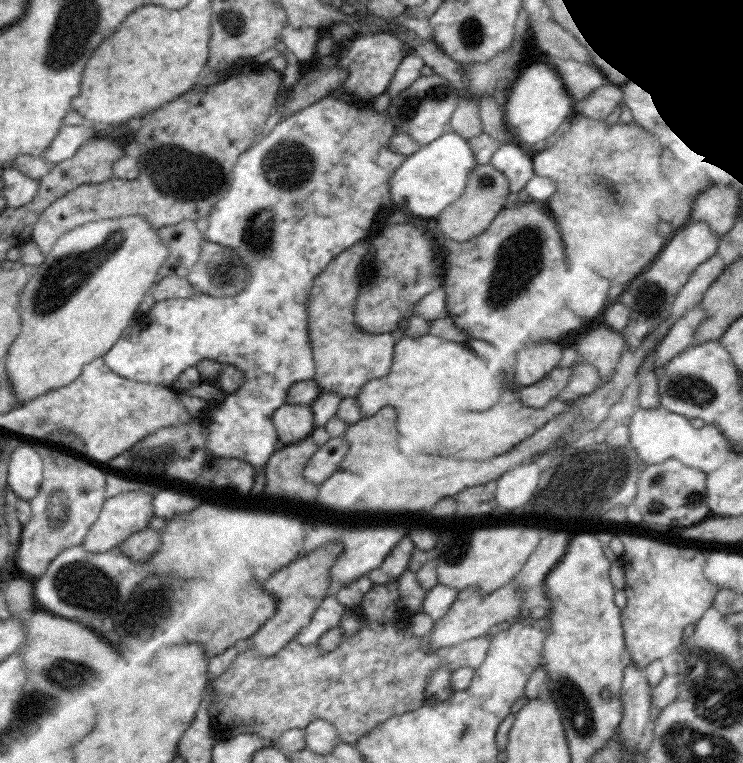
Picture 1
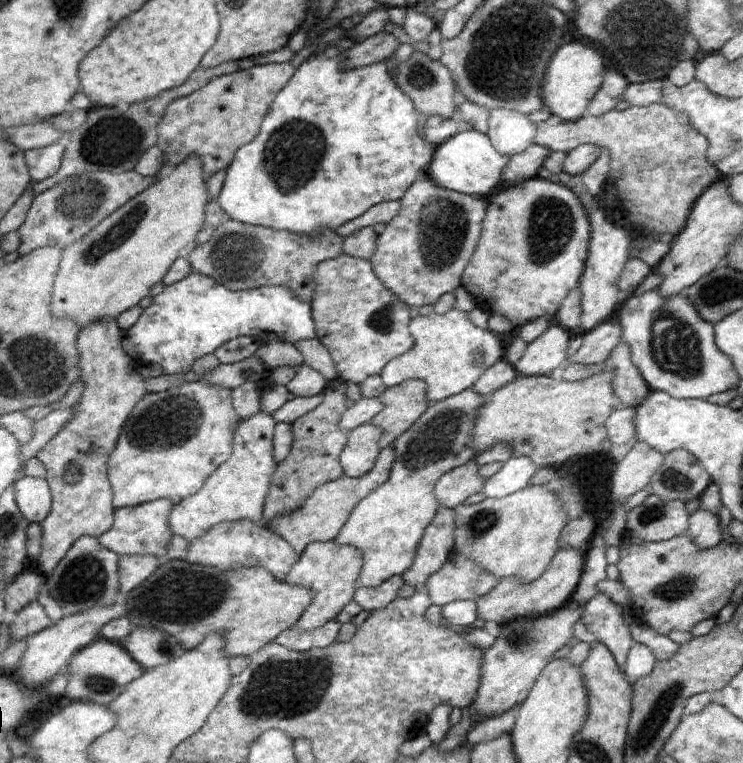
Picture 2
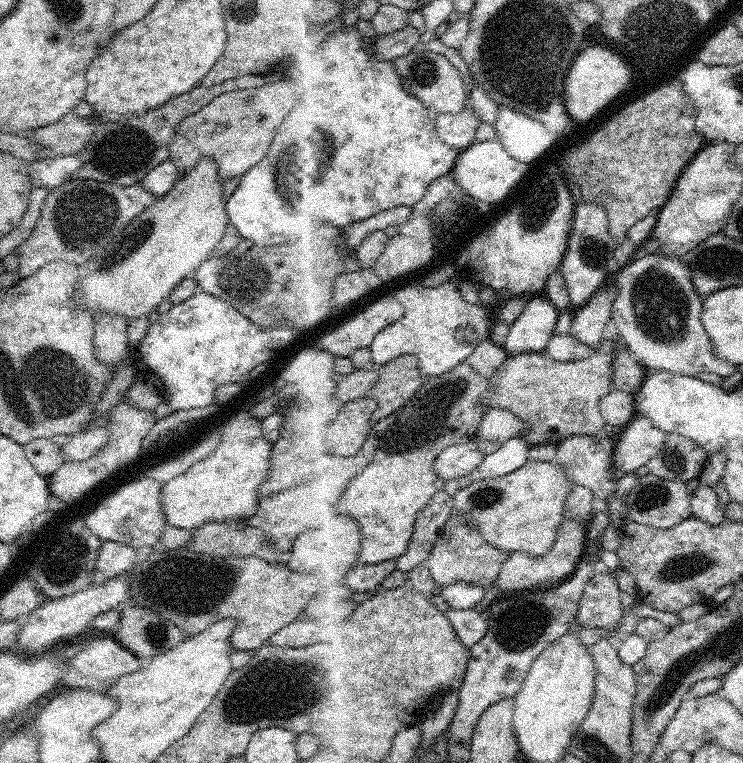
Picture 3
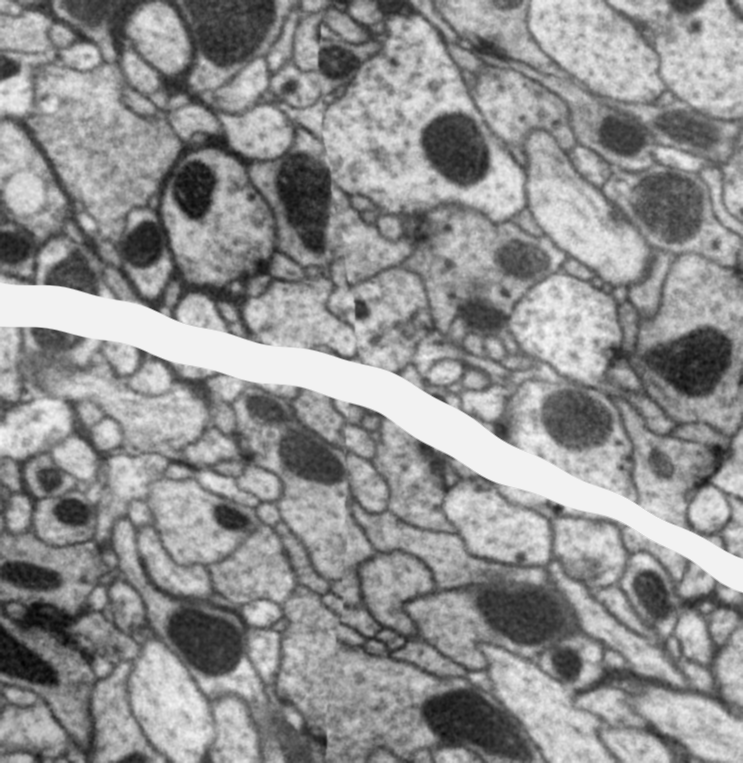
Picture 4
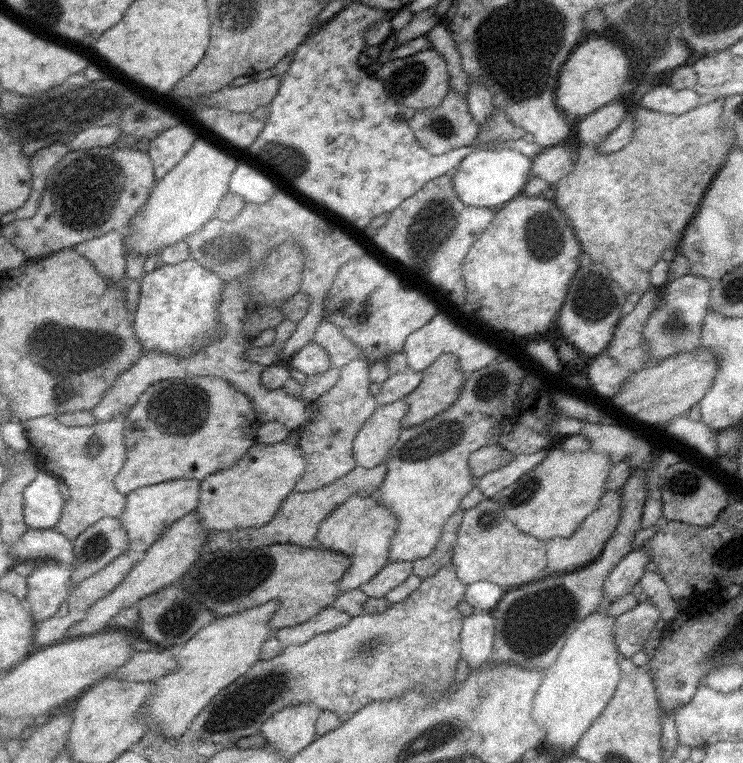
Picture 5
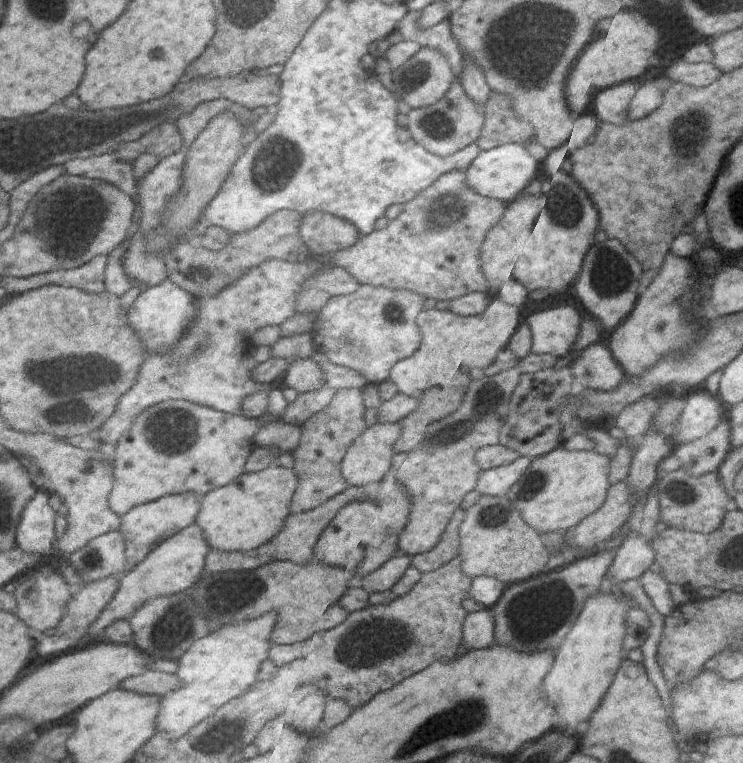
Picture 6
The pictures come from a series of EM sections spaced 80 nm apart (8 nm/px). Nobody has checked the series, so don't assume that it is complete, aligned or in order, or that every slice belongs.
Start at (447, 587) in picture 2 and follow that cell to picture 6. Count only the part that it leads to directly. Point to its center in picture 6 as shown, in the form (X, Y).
(496, 542)

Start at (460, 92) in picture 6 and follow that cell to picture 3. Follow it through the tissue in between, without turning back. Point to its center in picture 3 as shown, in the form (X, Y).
(459, 131)

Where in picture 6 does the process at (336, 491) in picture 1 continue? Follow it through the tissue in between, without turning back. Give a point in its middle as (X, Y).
(368, 461)

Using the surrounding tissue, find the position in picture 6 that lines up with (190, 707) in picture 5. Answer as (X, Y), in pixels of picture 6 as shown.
(181, 725)

